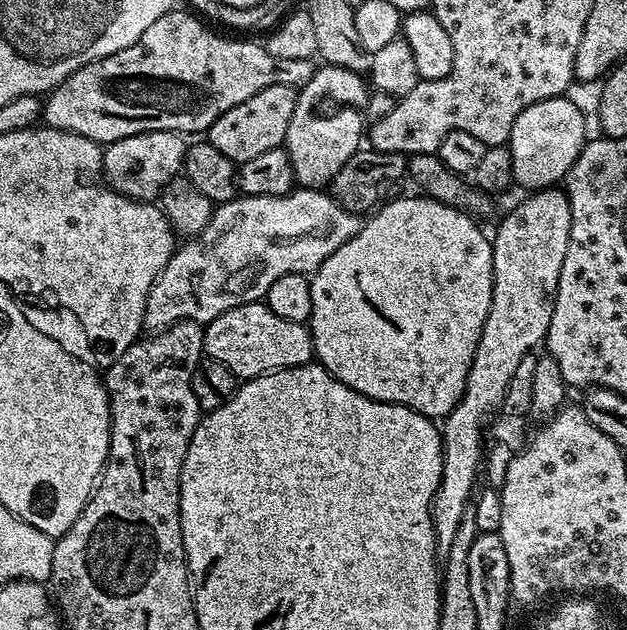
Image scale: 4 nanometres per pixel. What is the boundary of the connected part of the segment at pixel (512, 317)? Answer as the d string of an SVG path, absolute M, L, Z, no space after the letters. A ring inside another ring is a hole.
M561 187L539 189L525 195L525 198L502 219L497 234L492 234L493 294L487 323L483 323L483 335L479 335L479 347L475 347L475 359L467 375L465 393L440 426L443 443L443 475L433 496L431 507L431 523L435 531L438 558L444 559L447 551L451 551L451 543L455 541L455 531L459 531L463 515L470 510L471 496L475 491L473 483L477 475L479 479L479 472L483 467L483 450L487 445L485 424L493 412L496 414L500 410L503 395L507 395L507 383L511 383L511 375L515 375L519 362L530 356L536 345L540 346L544 342L551 327L551 311L555 307L555 295L559 287L559 271L563 267L563 258L567 256L567 243L570 239L571 203L569 194Z

